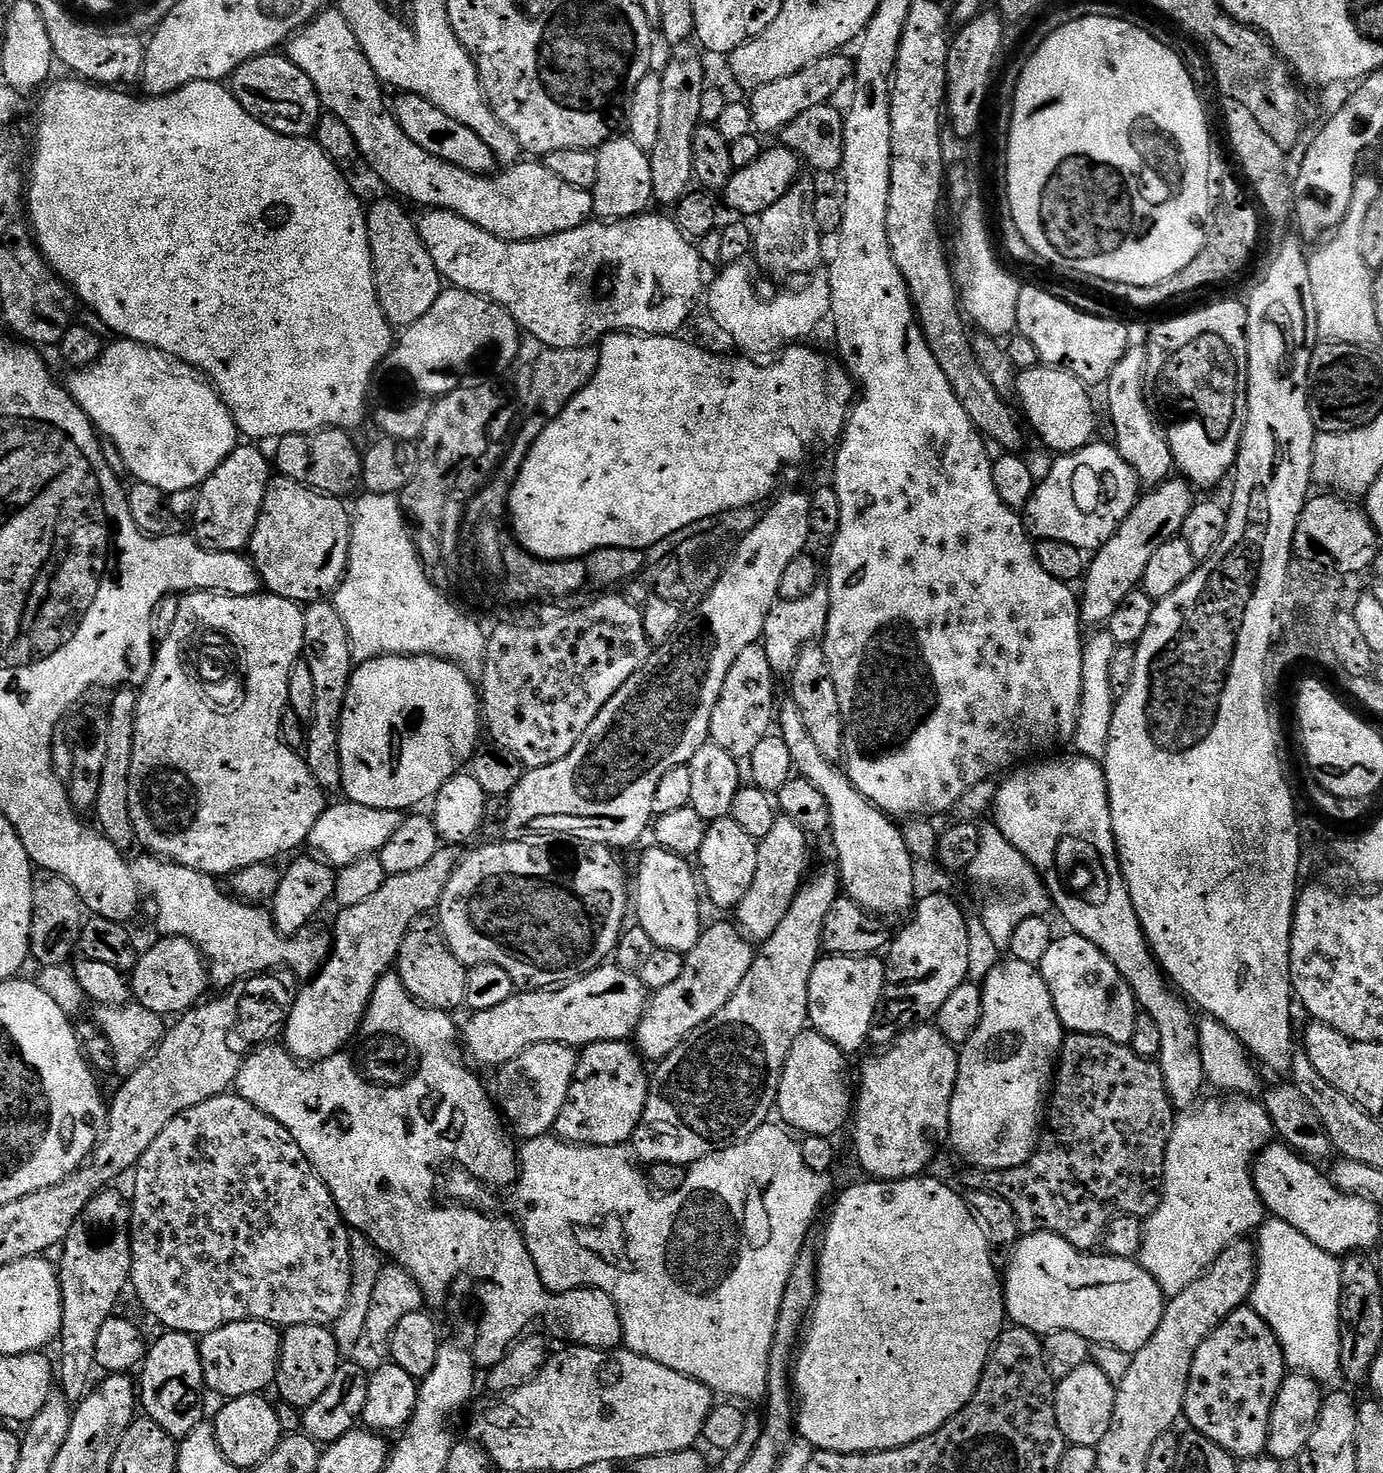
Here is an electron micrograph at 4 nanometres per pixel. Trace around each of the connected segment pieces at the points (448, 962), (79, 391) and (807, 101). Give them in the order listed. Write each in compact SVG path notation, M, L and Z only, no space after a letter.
M432 918L417 920L404 935L398 961L400 981L409 994L422 1004L445 1010L463 1009L467 998L469 969L444 942L444 935L440 932L437 921L428 919Z
M123 338L113 339L113 344L103 349L100 356L93 364L81 367L72 377L66 381L68 393L78 402L81 410L92 419L92 426L96 429L101 437L107 438L110 442L114 442L114 446L118 446L118 454L122 454L122 462L128 468L128 476L133 481L149 483L150 486L157 487L158 490L165 494L176 491L190 491L199 489L201 484L206 482L206 478L210 478L210 474L214 474L214 470L218 468L238 446L238 433L236 431L236 423L230 411L224 404L220 393L216 391L211 383L203 379L195 380L192 376L179 376L176 372L167 372L164 368L159 368L152 361L153 353L145 348L143 344L135 344L133 340Z
M833 54L823 56L821 60L816 60L810 66L806 66L786 78L778 78L776 82L766 82L766 86L751 89L750 107L753 129L760 134L765 134L764 132L779 133L789 121L805 110L809 110L812 106L829 103L833 99L831 96L844 83L846 83L845 85L849 83L853 72L854 64L849 57L847 60L844 54Z

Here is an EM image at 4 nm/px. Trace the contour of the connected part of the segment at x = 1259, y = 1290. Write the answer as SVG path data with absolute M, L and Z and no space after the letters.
M1265 1219L1258 1235L1256 1281L1250 1307L1272 1328L1289 1369L1305 1372L1321 1382L1339 1377L1341 1261L1314 1246L1306 1234L1285 1220Z

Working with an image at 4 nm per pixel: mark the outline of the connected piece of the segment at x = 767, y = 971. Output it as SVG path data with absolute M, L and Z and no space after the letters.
M835 869L811 877L797 893L778 928L759 945L750 970L746 970L746 978L742 978L730 1002L726 1002L714 1018L702 1022L702 1026L695 1028L670 1055L659 1061L657 1068L660 1069L654 1072L654 1090L648 1094L648 1111L630 1141L635 1155L645 1165L691 1166L721 1146L744 1140L754 1134L754 1130L769 1123L771 1116L768 1115L771 1112L773 1115L776 1108L776 1095L786 1058L808 1024L810 974L822 955L826 914L830 914L830 906L834 906L841 895L842 881Z

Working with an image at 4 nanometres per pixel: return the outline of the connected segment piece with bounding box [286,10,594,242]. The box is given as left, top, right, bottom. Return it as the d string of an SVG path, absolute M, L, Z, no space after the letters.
M325 10L308 21L287 41L286 55L294 62L294 66L298 66L298 70L302 70L302 74L306 74L306 78L310 78L310 82L314 82L314 90L318 90L321 105L346 124L353 134L359 159L364 159L372 167L373 174L390 191L397 192L392 193L397 197L405 196L400 198L405 201L413 200L414 203L421 204L421 209L424 210L455 212L456 215L474 222L474 226L486 230L486 234L510 242L541 240L547 236L562 234L566 230L574 230L593 219L591 192L578 190L578 186L570 186L570 182L562 182L562 178L556 177L542 162L517 162L501 167L490 176L475 176L422 150L418 142L410 142L410 138L406 138L406 130L402 130L402 126L396 121L389 101L384 101L385 89L382 81L374 74L370 62L366 62L366 54L362 54L362 46L358 46L358 38L354 38L350 22L342 18L339 10Z

